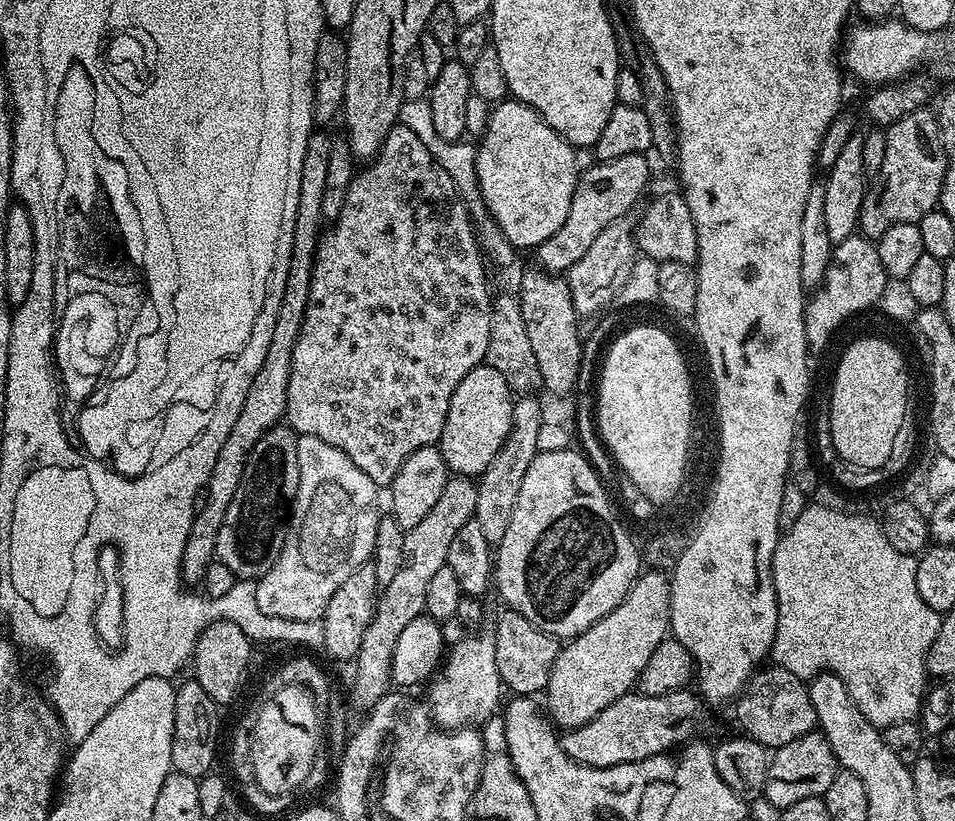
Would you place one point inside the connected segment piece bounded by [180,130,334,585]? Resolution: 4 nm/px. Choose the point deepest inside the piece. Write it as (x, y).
(265, 406)

